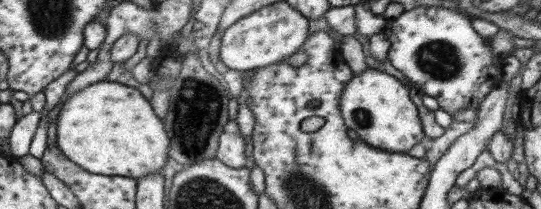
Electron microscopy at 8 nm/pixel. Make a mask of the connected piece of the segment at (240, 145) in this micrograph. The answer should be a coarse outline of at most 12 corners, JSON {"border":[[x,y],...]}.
{"border":[[236,119],[218,141],[216,158],[228,167],[246,165],[246,143]]}

